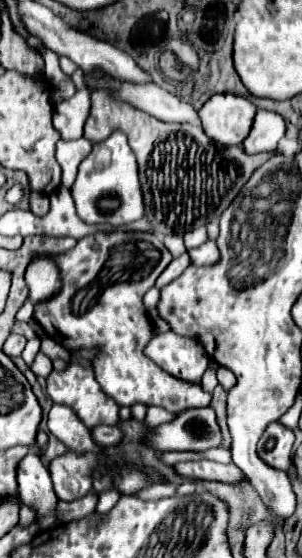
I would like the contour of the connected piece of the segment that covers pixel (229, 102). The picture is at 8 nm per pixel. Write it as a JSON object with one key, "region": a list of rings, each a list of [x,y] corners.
{"region":[[[213,94],[201,108],[199,118],[205,134],[225,146],[241,144],[253,124],[257,108],[235,94]]]}

